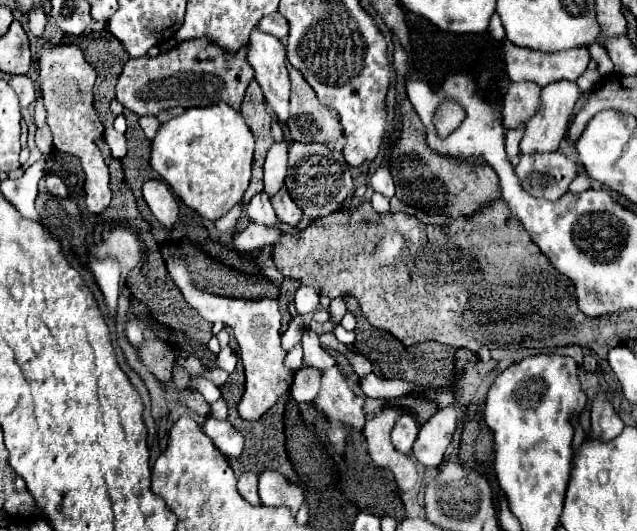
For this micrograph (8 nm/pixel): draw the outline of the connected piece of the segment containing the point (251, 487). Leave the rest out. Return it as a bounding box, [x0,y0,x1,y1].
[238,472,260,506]

